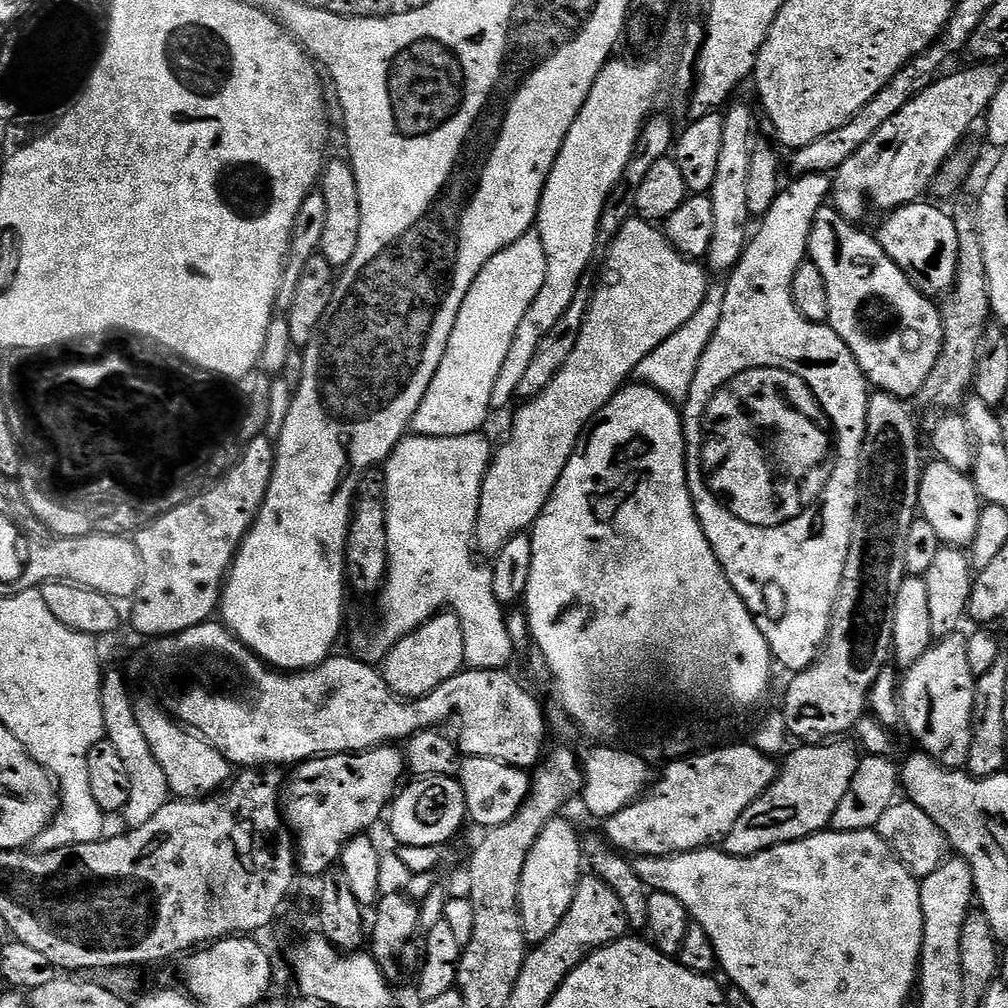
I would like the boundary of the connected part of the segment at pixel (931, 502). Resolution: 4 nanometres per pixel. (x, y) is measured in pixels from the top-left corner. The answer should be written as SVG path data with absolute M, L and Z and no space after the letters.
M933 459L933 464L923 469L920 474L920 506L919 515L938 533L938 538L945 545L953 548L967 549L975 540L975 530L982 501L976 492L968 472L954 470L946 461Z

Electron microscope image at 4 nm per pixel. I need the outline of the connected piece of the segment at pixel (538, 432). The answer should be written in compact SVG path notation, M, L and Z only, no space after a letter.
M643 218L628 220L608 245L606 255L608 261L604 264L604 281L597 283L592 292L592 302L588 305L574 354L566 358L566 366L558 370L554 382L550 382L546 390L521 403L524 405L517 410L516 417L512 420L512 437L501 448L499 445L495 449L492 463L488 465L488 472L484 475L475 547L483 555L485 552L488 558L495 558L502 546L510 542L510 538L521 535L536 523L550 494L556 488L558 478L562 478L562 470L566 470L566 462L570 462L570 454L576 448L585 426L592 421L598 410L602 410L602 406L611 402L616 393L629 383L646 354L662 346L662 342L666 342L666 338L670 338L670 334L674 334L678 326L686 326L686 322L694 318L694 313L698 306L702 306L708 293L710 279L708 280L709 273L705 265L683 256L655 223Z

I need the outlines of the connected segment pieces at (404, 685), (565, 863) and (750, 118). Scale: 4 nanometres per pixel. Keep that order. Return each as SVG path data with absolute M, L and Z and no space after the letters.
M451 610L437 612L425 624L418 626L387 649L382 667L384 681L397 696L415 698L430 694L442 682L454 678L466 664L468 643L462 630L462 622Z
M557 818L546 822L542 834L538 834L538 842L530 846L526 866L522 866L520 917L526 938L532 946L550 938L550 934L558 930L558 922L566 918L582 879L580 867L585 867L586 864L585 845L582 840L580 844L580 836L576 833L575 826L564 819Z
M729 103L722 112L722 150L718 157L718 171L714 177L711 190L712 205L714 206L714 238L710 238L710 250L706 264L713 273L731 273L732 269L742 258L744 248L750 239L748 220L753 219L748 205L746 186L750 175L750 154L754 137L752 131L756 128L756 116L744 104Z

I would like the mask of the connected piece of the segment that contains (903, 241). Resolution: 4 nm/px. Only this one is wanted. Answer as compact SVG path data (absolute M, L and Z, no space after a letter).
M913 202L893 208L883 217L878 231L882 250L908 275L913 286L929 298L943 297L956 281L958 230L951 215L932 204Z

